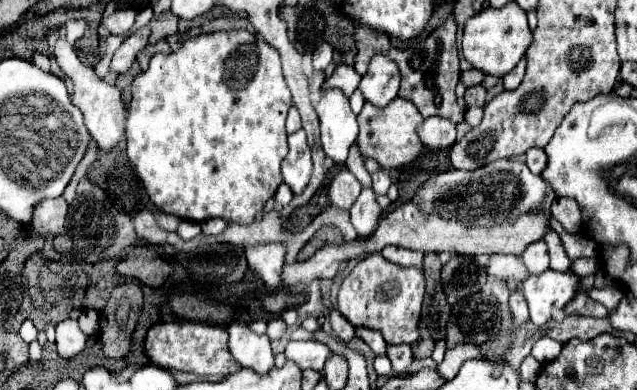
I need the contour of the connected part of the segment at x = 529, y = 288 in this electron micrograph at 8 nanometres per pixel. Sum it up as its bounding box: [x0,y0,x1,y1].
[522,269,580,327]

